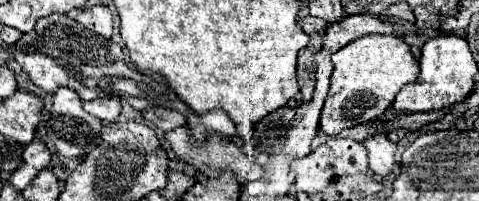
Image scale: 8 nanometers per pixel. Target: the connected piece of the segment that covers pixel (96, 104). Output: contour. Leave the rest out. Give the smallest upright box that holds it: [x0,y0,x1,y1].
[84,98,122,122]

